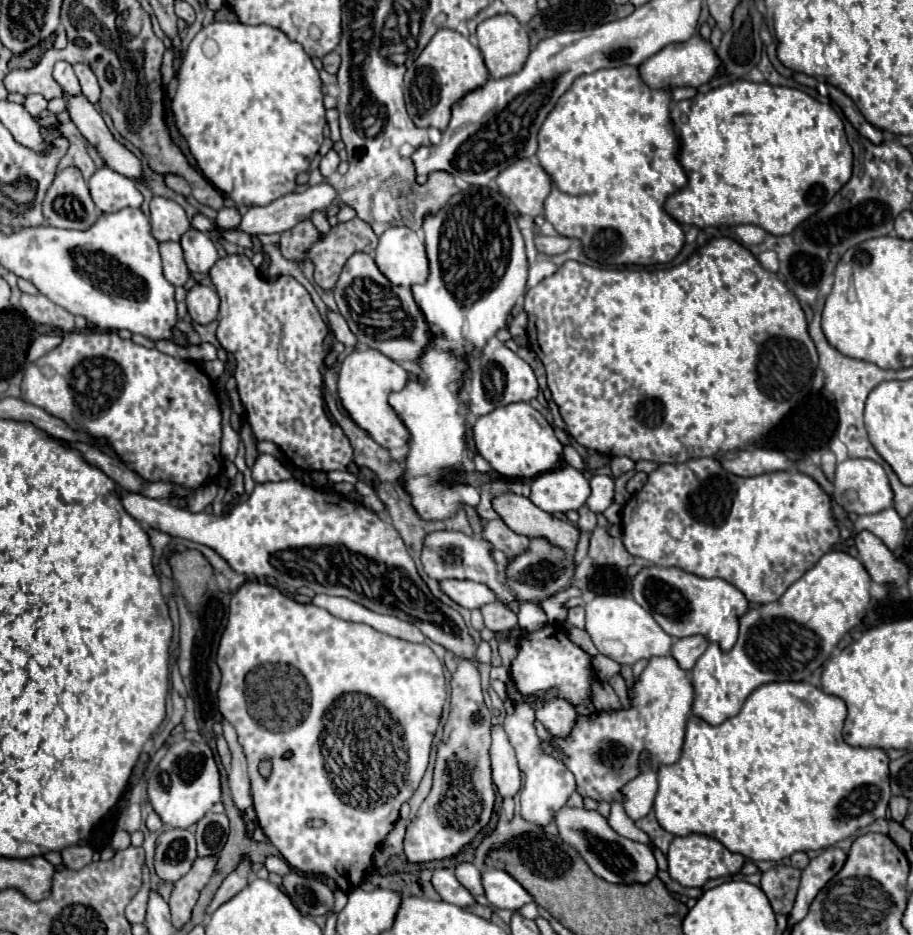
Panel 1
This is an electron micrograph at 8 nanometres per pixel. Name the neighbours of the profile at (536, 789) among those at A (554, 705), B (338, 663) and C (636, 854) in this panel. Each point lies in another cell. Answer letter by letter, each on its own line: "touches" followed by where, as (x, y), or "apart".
A: touches (530, 705)
B: apart
C: touches (559, 810)

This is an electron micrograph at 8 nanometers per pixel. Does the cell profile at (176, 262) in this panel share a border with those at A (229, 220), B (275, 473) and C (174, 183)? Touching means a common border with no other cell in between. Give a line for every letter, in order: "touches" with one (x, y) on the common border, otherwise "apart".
A: apart
B: apart
C: apart

